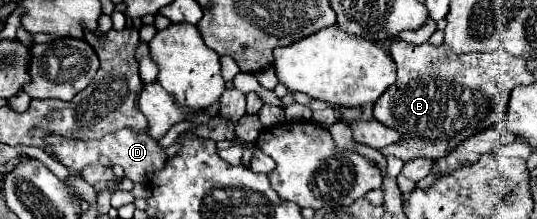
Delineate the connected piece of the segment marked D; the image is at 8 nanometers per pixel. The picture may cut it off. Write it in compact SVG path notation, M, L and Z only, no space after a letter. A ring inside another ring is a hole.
M130 127L120 129L120 131L114 131L114 133L108 133L102 139L90 139L90 141L66 139L66 137L60 137L60 135L54 135L54 133L48 135L44 141L50 147L54 159L58 163L62 163L64 167L72 169L72 173L68 175L66 181L68 179L73 180L77 177L82 178L80 173L88 165L104 165L104 167L120 165L130 181L134 181L134 183L136 181L150 183L152 177L154 177L154 173L160 171L166 165L166 161L168 161L166 149L160 147L160 143L148 131L134 131Z

